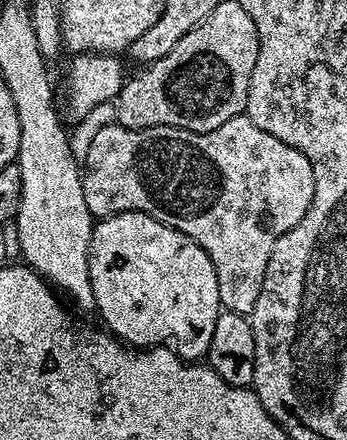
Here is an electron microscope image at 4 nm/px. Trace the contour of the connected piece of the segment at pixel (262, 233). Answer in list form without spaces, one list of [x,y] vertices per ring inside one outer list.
[[[242,114],[223,122],[223,126],[215,126],[215,130],[210,132],[192,132],[171,126],[125,128],[116,122],[103,126],[99,134],[92,139],[91,148],[83,161],[81,185],[83,198],[87,198],[87,210],[91,210],[95,218],[118,216],[121,212],[142,212],[190,236],[209,255],[211,266],[215,266],[215,278],[219,278],[219,298],[222,309],[248,316],[255,310],[259,290],[263,290],[263,274],[267,274],[267,262],[271,262],[271,250],[275,250],[275,242],[279,242],[279,238],[287,234],[287,230],[291,230],[291,226],[295,226],[311,206],[311,198],[315,194],[315,174],[311,170],[309,159],[299,150],[295,150],[295,146],[287,146],[287,142],[279,142],[279,138],[267,134],[267,130],[259,130],[259,126],[251,122],[248,114]]]

